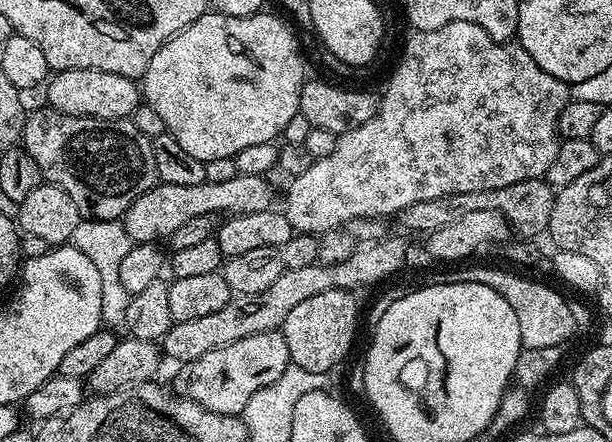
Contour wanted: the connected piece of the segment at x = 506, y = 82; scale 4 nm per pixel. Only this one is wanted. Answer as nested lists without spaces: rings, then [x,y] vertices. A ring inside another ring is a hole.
[[[450,22],[438,30],[425,32],[413,31],[412,37],[404,44],[404,57],[400,65],[392,72],[388,80],[388,89],[384,97],[379,97],[374,118],[370,122],[362,122],[362,126],[354,126],[354,130],[339,133],[334,150],[321,160],[313,159],[310,170],[306,174],[298,174],[287,181],[288,193],[282,196],[282,211],[297,233],[323,234],[335,228],[343,229],[344,224],[352,219],[374,219],[395,217],[404,207],[414,203],[426,202],[427,199],[442,198],[443,195],[467,194],[471,191],[494,190],[495,187],[510,186],[514,182],[527,179],[547,177],[550,162],[554,162],[554,154],[558,154],[561,137],[556,131],[558,118],[568,105],[570,88],[554,78],[554,74],[546,74],[519,42],[505,42],[490,38],[482,26],[474,26],[474,22]]]

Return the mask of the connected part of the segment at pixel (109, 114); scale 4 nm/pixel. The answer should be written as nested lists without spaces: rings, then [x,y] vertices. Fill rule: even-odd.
[[[71,68],[55,73],[47,81],[47,107],[58,110],[63,116],[85,116],[95,120],[127,120],[133,110],[142,103],[142,88],[122,74],[110,74],[110,70]]]

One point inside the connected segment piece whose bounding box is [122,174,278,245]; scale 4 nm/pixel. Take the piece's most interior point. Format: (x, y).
(153, 217)

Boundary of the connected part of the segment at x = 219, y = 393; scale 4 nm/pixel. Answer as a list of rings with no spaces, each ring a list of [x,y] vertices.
[[[283,331],[250,334],[250,338],[230,342],[230,346],[218,346],[202,354],[202,358],[194,358],[194,362],[179,365],[175,369],[174,391],[176,395],[198,402],[211,412],[240,416],[246,410],[246,402],[250,402],[262,386],[270,386],[270,382],[282,378],[289,363]]]

